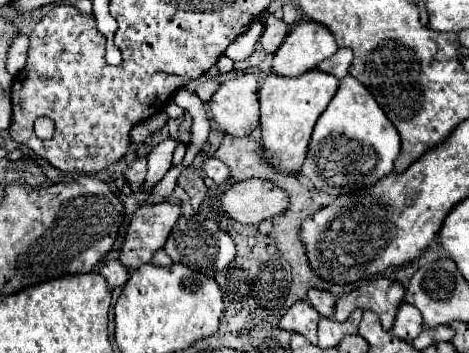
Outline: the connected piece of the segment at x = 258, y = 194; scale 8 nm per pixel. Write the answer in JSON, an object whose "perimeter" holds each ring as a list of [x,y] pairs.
{"perimeter":[[[250,178],[232,184],[224,194],[212,198],[212,202],[216,212],[240,224],[258,226],[262,220],[282,214],[290,204],[290,196],[270,180]]]}

